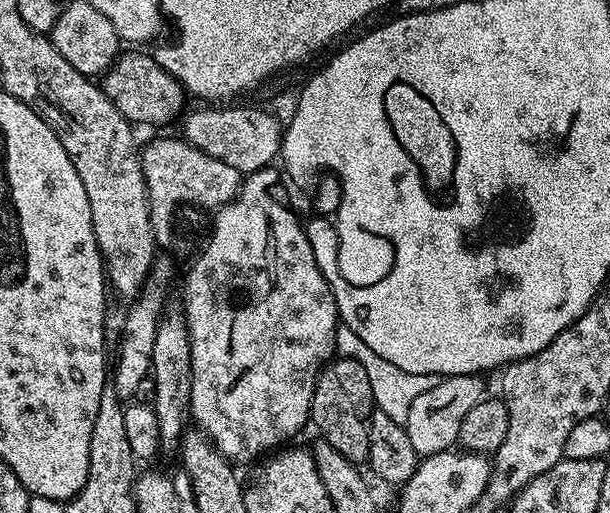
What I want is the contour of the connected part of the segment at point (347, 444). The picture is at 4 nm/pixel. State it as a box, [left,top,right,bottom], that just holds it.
[309,357,374,464]

